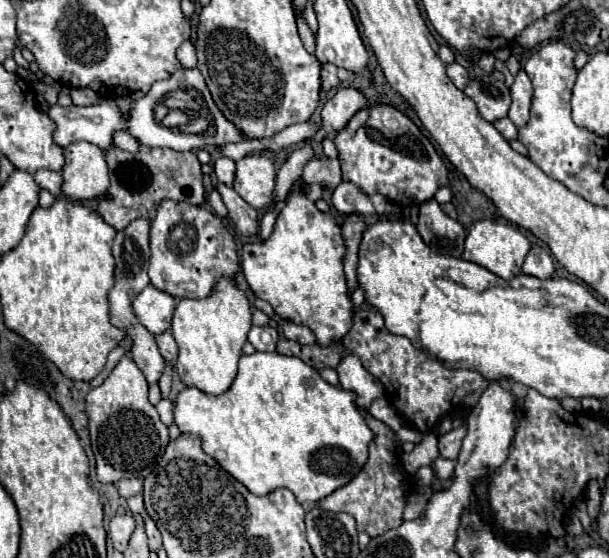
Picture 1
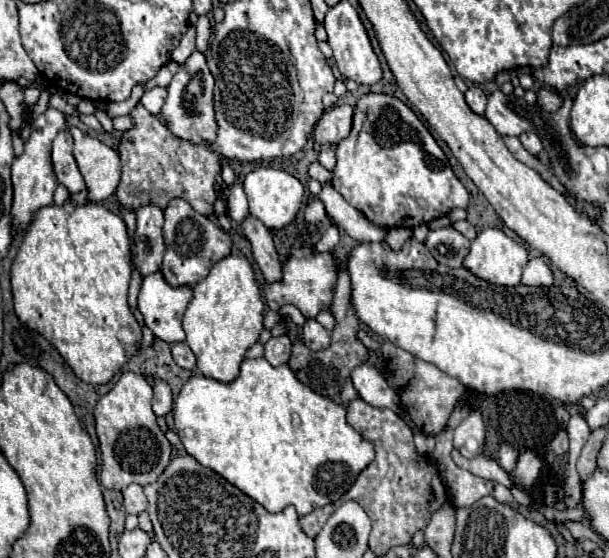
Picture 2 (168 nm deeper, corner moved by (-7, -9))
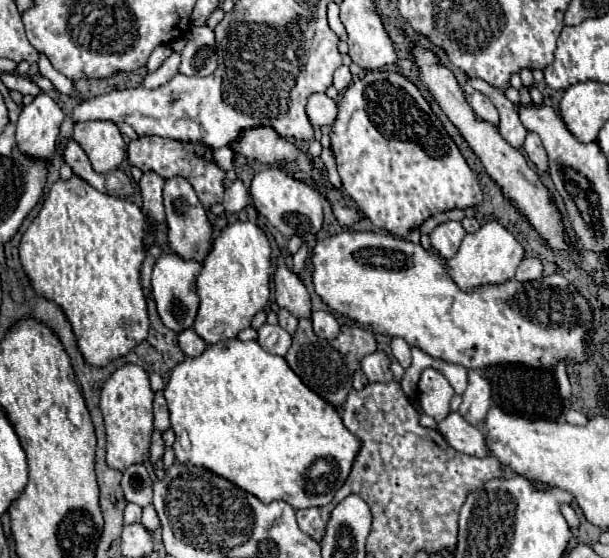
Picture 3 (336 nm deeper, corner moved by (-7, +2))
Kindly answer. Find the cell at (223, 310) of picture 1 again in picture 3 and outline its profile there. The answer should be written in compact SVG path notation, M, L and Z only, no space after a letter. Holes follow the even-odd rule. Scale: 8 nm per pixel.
M230 223L214 239L212 251L204 259L202 271L196 281L200 307L194 319L194 331L206 341L206 345L234 339L242 329L250 327L252 317L268 303L270 271L270 243L264 231L254 223Z

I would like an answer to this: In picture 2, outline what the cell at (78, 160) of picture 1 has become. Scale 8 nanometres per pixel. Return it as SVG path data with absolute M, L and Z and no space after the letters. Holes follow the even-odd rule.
M70 126L70 133L74 138L74 158L86 180L90 202L102 202L120 184L118 152L75 126Z

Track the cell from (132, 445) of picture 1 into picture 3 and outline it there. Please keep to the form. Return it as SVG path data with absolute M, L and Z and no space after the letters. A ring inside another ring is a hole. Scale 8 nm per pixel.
M122 365L116 373L104 383L100 393L100 411L104 415L106 427L106 461L108 467L124 471L130 465L152 463L150 459L150 443L154 431L154 415L152 415L152 399L154 391L148 381L148 373L138 365Z

